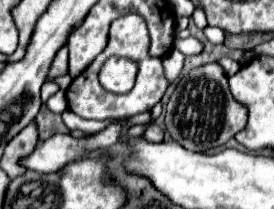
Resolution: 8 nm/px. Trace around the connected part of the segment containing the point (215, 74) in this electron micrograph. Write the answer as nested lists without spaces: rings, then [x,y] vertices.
[[[204,64],[180,76],[166,104],[166,132],[192,152],[206,152],[224,146],[246,124],[246,108],[234,100],[228,88],[228,76],[214,64]]]

